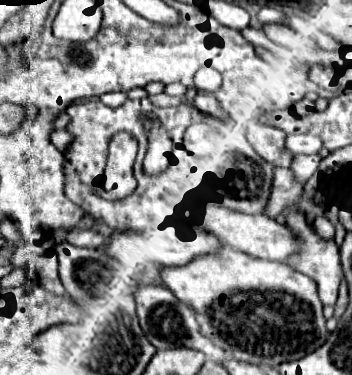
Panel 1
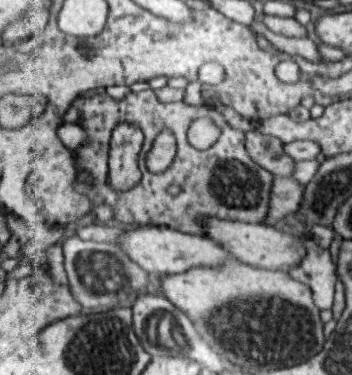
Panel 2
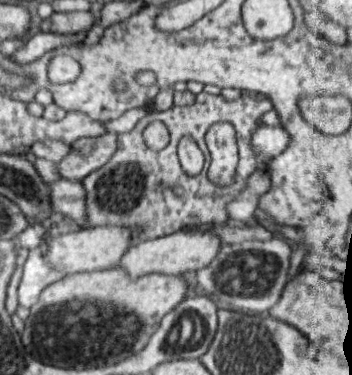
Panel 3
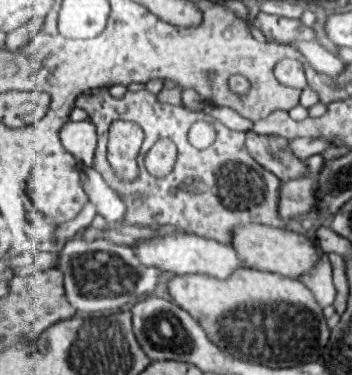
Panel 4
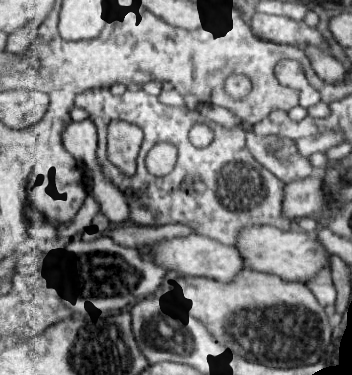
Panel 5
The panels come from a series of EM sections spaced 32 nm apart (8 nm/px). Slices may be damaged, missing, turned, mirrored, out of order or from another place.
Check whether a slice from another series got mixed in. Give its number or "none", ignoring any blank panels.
none

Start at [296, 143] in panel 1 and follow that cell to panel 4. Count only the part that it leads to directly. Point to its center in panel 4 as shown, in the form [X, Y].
[303, 148]

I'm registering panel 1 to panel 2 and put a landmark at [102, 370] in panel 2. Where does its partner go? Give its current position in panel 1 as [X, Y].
[106, 363]

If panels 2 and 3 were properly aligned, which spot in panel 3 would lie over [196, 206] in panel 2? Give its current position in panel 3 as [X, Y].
[158, 208]

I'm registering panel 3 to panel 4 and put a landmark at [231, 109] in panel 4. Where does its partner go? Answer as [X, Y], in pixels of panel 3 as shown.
[129, 111]

